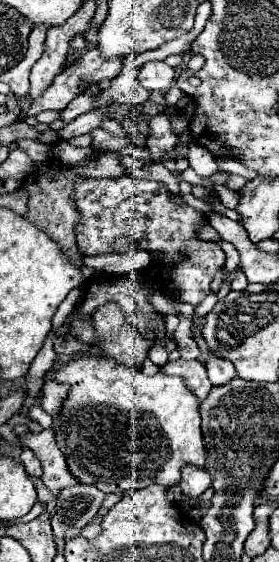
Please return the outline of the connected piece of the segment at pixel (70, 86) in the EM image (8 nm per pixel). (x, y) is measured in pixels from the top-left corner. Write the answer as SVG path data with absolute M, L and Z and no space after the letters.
M98 48L86 50L70 66L66 66L38 98L28 100L30 108L26 112L20 112L16 120L36 116L44 110L64 110L74 96L84 92L84 82L98 84L104 78L112 80L120 74L122 66L124 62L102 62Z

